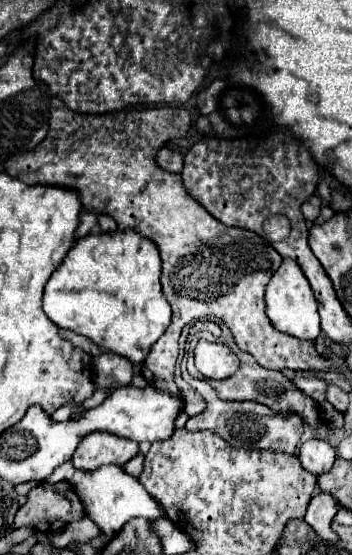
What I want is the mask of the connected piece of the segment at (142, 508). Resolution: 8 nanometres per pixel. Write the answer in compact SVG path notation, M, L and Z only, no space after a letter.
M103 465L95 471L75 471L71 485L75 487L79 499L83 499L85 515L101 529L107 539L113 539L121 531L121 527L137 515L143 515L145 519L165 517L159 503L155 503L155 499L145 491L139 479L127 475L117 465Z

